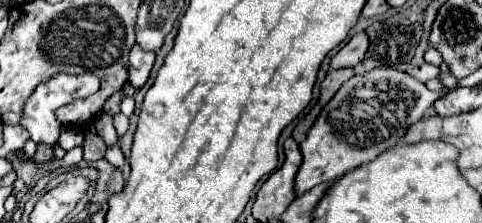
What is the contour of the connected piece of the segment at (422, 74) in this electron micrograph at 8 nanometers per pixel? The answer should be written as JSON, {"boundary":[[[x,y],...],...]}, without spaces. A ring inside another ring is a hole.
{"boundary":[[[422,63],[422,65],[412,69],[412,75],[422,83],[426,83],[428,79],[434,79],[438,73],[440,73],[440,69],[436,65],[430,65],[430,63]]]}

